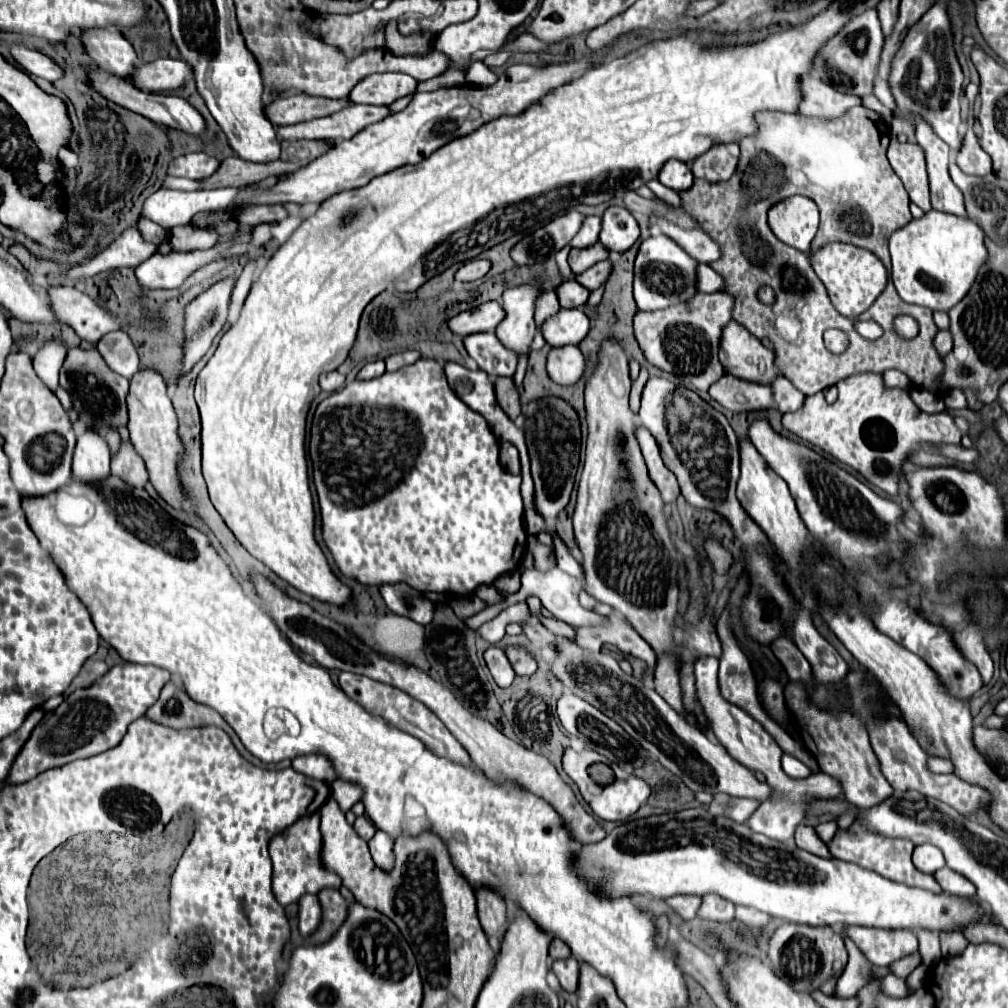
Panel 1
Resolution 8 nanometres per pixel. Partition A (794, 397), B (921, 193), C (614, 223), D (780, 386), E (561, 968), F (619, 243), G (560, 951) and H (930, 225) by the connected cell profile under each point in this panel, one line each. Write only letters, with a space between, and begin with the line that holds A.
A D
B
C F
E
G
H

